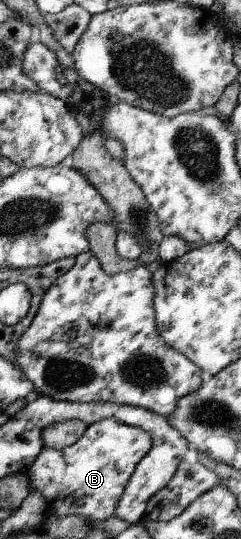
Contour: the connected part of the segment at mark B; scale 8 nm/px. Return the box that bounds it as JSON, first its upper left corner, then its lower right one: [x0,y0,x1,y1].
[28,418,152,523]

